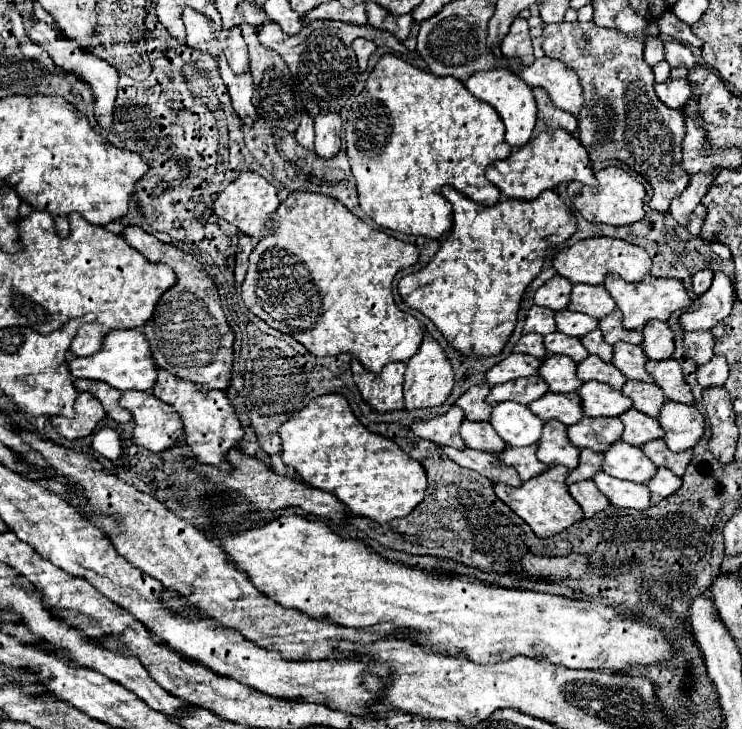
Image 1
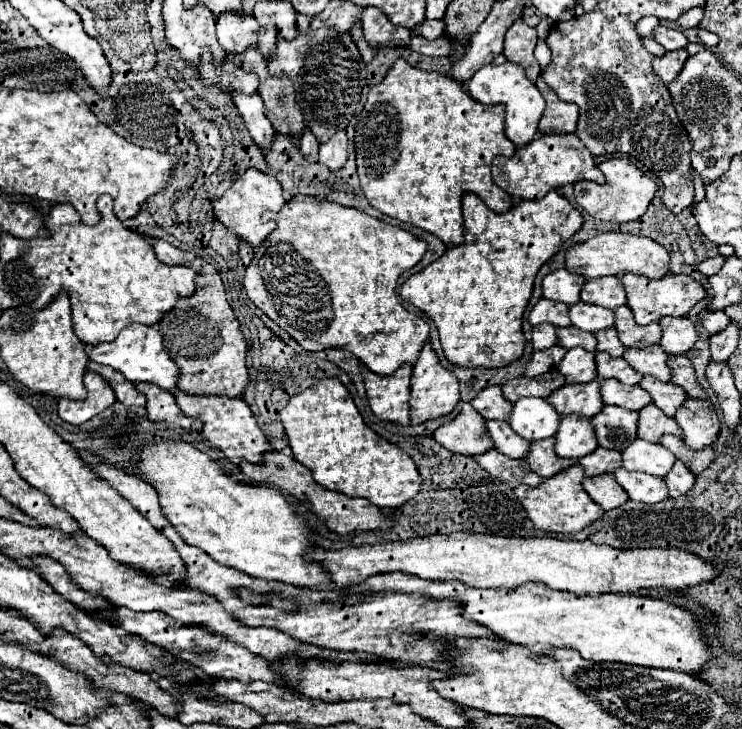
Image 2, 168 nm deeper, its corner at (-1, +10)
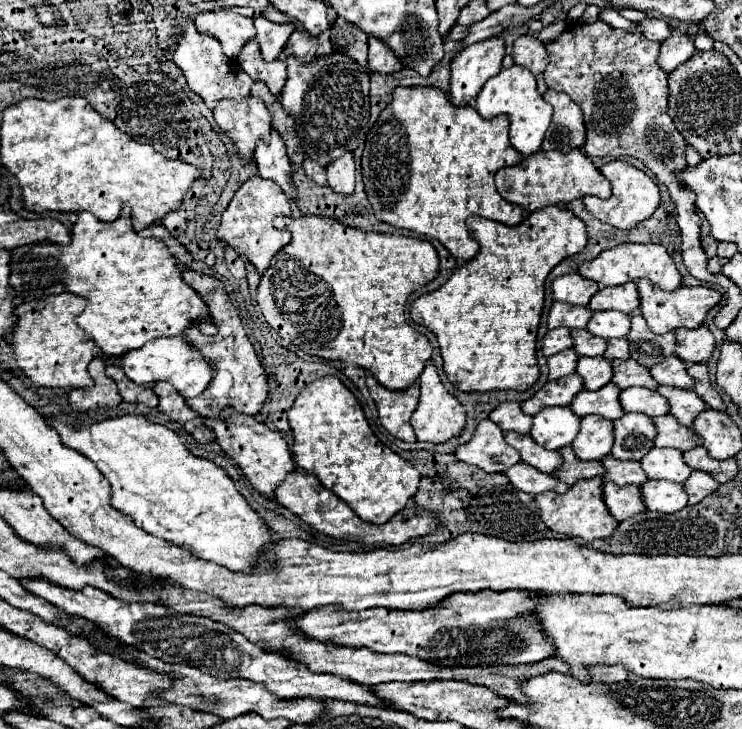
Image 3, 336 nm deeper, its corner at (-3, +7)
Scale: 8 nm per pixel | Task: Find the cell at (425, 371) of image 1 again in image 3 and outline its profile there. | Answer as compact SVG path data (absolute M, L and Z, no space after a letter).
M433 364L425 366L425 370L419 378L419 386L421 386L421 398L419 398L419 404L411 416L411 424L413 424L417 440L445 442L453 436L459 436L461 430L465 428L463 404L459 404L459 400L455 400L455 396L445 390L445 386L441 384L441 378L437 374L437 368Z

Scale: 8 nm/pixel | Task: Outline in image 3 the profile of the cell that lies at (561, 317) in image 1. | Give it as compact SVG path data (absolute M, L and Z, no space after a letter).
M615 310L593 312L591 320L587 322L587 330L601 338L625 338L629 332L629 318L629 314Z

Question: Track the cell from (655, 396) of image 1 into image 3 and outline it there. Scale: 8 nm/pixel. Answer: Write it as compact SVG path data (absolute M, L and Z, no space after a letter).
M659 386L657 392L669 402L669 412L679 420L683 426L691 426L695 416L707 408L707 404L691 390L679 390L675 386Z

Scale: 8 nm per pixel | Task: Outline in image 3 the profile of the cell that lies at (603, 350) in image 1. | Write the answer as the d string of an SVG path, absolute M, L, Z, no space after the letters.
M611 338L607 340L607 350L603 354L607 360L615 360L615 358L621 358L621 360L627 360L629 358L629 344L625 338Z

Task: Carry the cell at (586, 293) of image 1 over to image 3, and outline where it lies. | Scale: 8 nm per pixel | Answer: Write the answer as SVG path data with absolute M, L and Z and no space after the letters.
M635 282L621 284L621 286L605 286L601 288L589 302L591 310L619 310L619 312L633 312L639 308L639 294Z

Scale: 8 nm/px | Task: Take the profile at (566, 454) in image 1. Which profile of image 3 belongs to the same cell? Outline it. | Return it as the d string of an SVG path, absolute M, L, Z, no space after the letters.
M601 416L581 418L579 436L571 448L579 460L601 460L611 452L613 446L613 422Z

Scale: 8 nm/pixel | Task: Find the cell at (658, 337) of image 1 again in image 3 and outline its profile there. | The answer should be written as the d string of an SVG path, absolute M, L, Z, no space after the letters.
M699 326L693 330L679 328L679 332L675 332L675 336L677 336L675 356L687 364L707 362L715 348L715 338L705 326Z

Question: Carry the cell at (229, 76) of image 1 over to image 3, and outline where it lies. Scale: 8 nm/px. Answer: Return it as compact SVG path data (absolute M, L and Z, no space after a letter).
M271 130L269 142L259 142L255 148L255 162L259 166L259 176L269 178L287 194L287 198L295 198L295 188L291 182L291 162L285 152L283 138Z

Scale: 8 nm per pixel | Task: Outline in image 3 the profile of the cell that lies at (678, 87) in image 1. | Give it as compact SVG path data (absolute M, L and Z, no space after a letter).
M673 28L673 34L669 40L665 40L661 44L661 52L659 52L659 66L663 68L663 72L673 72L679 64L687 62L695 52L693 40L687 34L681 34L677 28Z

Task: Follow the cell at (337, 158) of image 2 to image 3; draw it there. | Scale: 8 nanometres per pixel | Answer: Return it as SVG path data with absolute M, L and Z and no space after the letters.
M345 152L335 164L327 166L327 184L341 194L351 194L355 190L355 164L353 152Z

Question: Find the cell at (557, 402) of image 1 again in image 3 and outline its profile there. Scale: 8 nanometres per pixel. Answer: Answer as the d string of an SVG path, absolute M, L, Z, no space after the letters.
M611 382L595 392L581 390L579 396L575 396L575 400L569 404L569 408L579 418L587 414L597 414L607 420L617 420L619 416L623 416L623 408L619 404L619 392L621 390Z

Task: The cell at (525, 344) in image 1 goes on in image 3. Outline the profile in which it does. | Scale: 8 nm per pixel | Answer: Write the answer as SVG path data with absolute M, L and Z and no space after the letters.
M555 328L555 330L547 330L547 334L543 336L543 348L541 352L549 358L561 350L571 348L571 336L569 336L569 328Z

